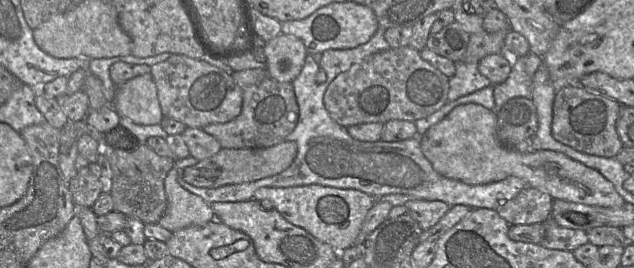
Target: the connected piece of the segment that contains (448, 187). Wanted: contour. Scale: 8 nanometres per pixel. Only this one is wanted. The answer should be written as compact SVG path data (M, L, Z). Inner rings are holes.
M379 27L369 41L355 48L349 49L328 49L321 53L319 62L315 62L312 55L307 54L304 65L300 73L291 82L294 88L296 101L299 107L298 122L294 130L288 135L287 140L297 144L297 154L292 164L281 173L259 179L252 182L224 185L217 188L196 187L187 183L181 176L178 176L179 184L189 192L203 198L205 202L237 202L248 201L253 198L255 191L261 187L295 187L303 185L323 185L340 189L355 189L362 191L375 199L382 199L389 202L392 206L403 205L409 200L444 201L450 206L467 205L472 209L487 208L497 210L498 207L515 196L517 196L529 184L516 176L509 176L503 180L488 184L470 185L462 181L447 178L434 170L432 164L424 156L420 147L419 135L412 138L385 142L379 141L360 141L348 134L346 128L336 123L327 112L323 97L328 84L341 72L347 71L353 64L361 62L364 58L381 51L386 51L390 47L384 38L385 29ZM319 69L325 71L327 79L325 83L318 83L315 74Z

